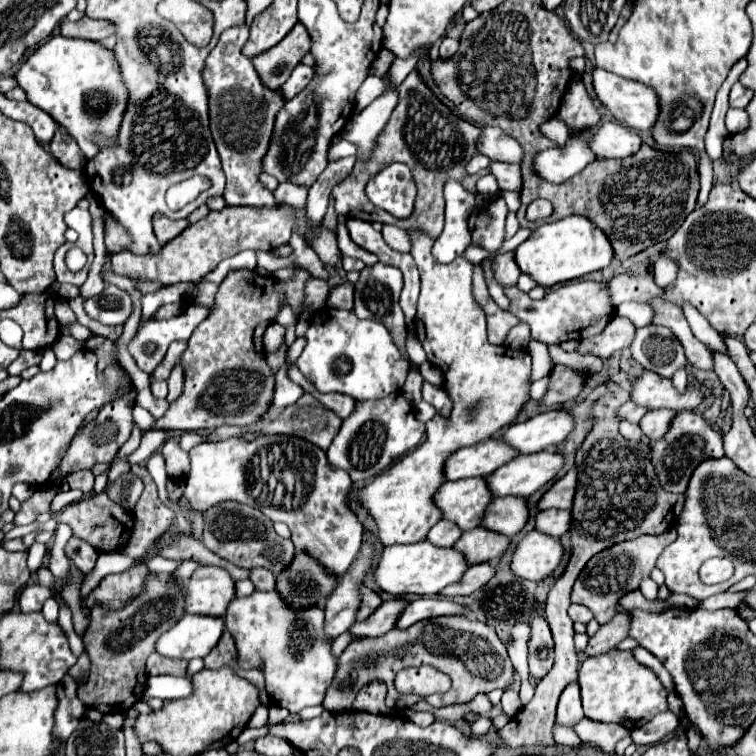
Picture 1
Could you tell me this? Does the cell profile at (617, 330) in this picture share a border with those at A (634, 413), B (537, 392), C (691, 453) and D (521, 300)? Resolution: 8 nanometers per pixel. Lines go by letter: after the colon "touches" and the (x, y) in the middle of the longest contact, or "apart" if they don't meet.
A: apart
B: apart
C: apart
D: touches (600, 332)

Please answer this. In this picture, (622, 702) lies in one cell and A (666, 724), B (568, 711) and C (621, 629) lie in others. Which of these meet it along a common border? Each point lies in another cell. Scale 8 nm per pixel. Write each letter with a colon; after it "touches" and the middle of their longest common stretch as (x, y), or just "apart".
A: touches (646, 722)
B: touches (580, 698)
C: touches (605, 651)

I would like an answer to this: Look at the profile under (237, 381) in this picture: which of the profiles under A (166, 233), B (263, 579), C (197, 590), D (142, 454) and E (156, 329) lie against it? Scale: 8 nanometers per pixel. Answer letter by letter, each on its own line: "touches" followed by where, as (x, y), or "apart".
A: apart
B: apart
C: apart
D: touches (159, 430)
E: touches (198, 324)

